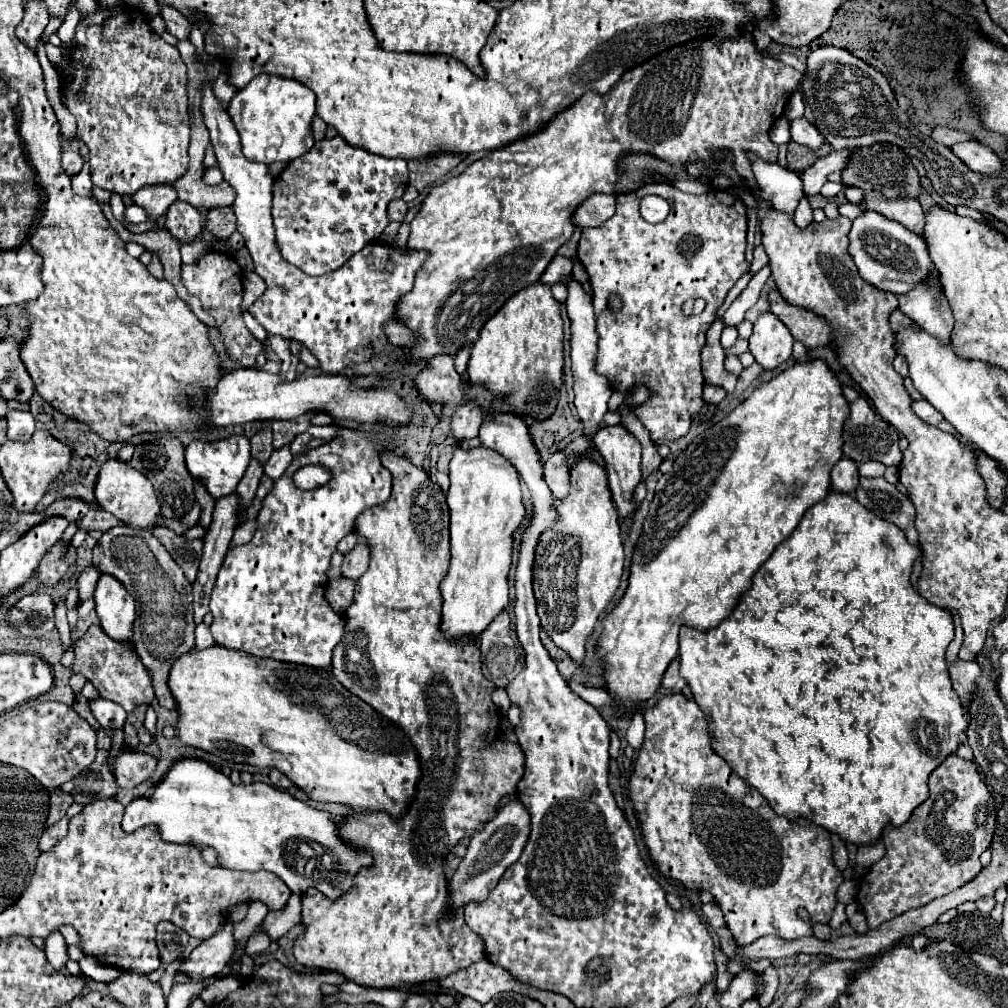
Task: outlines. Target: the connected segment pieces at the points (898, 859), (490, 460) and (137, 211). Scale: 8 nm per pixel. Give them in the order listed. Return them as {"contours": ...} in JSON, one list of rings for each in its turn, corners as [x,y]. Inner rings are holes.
{"contours":[[[[949,755],[929,777],[929,799],[923,801],[909,821],[901,827],[885,827],[883,831],[883,843],[885,843],[885,855],[879,863],[871,867],[871,871],[865,875],[859,887],[857,903],[861,905],[869,929],[879,927],[883,921],[889,921],[909,909],[917,909],[927,905],[929,901],[943,897],[965,883],[969,883],[977,873],[981,873],[979,857],[981,853],[991,845],[993,831],[995,831],[995,799],[991,797],[987,785],[983,783],[981,773],[977,771],[977,765],[973,761],[965,761],[957,755]]],[[[487,447],[477,449],[455,449],[449,465],[451,487],[447,491],[447,505],[451,511],[451,561],[447,577],[443,577],[439,591],[443,597],[441,609],[441,631],[449,641],[463,641],[465,637],[479,637],[493,617],[497,617],[509,605],[509,567],[513,557],[513,535],[525,519],[525,507],[521,503],[519,473],[517,469],[497,451]]],[[[131,205],[131,207],[127,207],[127,215],[123,215],[123,217],[125,217],[127,223],[141,223],[141,221],[145,221],[147,213],[141,207]]]]}

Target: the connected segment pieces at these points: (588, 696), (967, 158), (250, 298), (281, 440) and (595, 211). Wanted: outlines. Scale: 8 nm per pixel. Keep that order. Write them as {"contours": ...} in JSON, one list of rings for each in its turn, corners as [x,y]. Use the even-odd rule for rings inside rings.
{"contours":[[[[568,682],[568,685],[574,693],[577,693],[581,699],[585,699],[587,703],[591,703],[593,707],[613,705],[613,701],[605,689],[593,689],[593,687],[585,687],[585,685],[579,685],[575,682]]],[[[979,141],[955,143],[951,149],[971,171],[977,171],[981,175],[995,175],[1005,169],[1001,159],[987,145],[981,145]]],[[[245,273],[243,277],[243,311],[249,309],[249,305],[265,291],[265,283],[257,273]]],[[[305,413],[297,419],[291,421],[271,421],[269,427],[273,431],[273,449],[281,449],[285,445],[289,445],[293,441],[293,437],[297,433],[305,433],[305,429],[309,427],[309,421],[315,413]]],[[[594,193],[583,201],[577,211],[573,213],[573,223],[575,227],[587,229],[587,227],[597,227],[615,213],[615,193],[605,195],[605,193]]]]}

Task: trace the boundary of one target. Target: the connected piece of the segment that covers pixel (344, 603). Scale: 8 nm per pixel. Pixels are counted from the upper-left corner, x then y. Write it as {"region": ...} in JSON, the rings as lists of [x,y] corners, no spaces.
{"region":[[[335,579],[325,587],[325,599],[333,605],[333,609],[337,609],[337,613],[345,613],[345,609],[351,605],[353,585],[355,581],[351,579]]]}

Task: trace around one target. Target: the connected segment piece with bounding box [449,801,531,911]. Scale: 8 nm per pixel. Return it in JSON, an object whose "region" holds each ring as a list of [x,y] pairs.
{"region":[[[517,801],[501,807],[495,813],[495,817],[471,837],[467,855],[461,859],[459,867],[449,879],[449,885],[451,885],[449,887],[449,909],[455,911],[455,909],[467,907],[469,903],[483,903],[489,897],[489,893],[495,889],[495,885],[499,883],[505,869],[521,857],[521,851],[529,839],[529,831],[531,831],[529,813],[525,811],[525,807],[521,807]]]}

